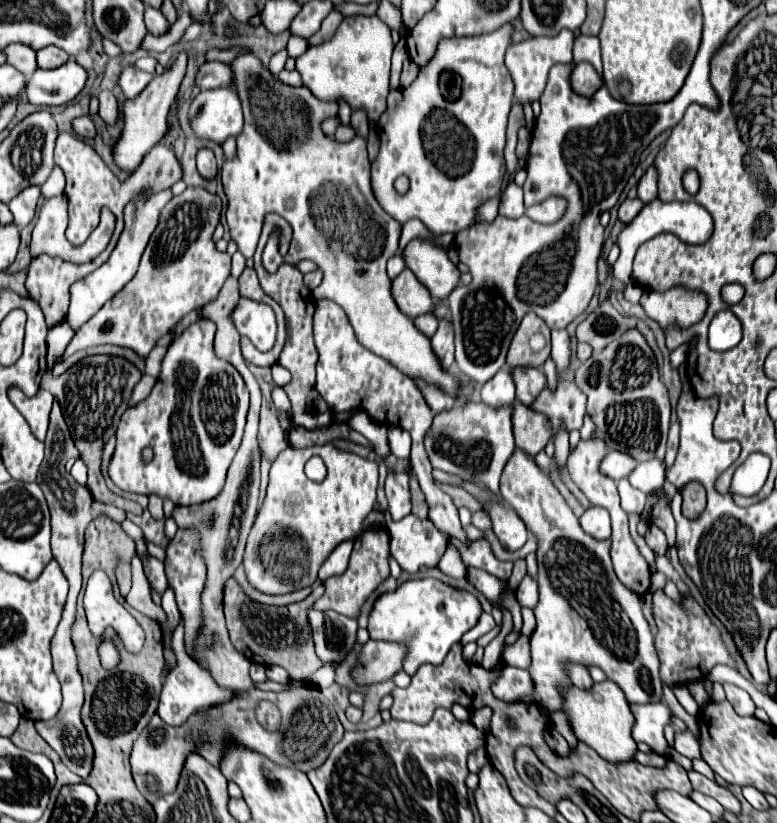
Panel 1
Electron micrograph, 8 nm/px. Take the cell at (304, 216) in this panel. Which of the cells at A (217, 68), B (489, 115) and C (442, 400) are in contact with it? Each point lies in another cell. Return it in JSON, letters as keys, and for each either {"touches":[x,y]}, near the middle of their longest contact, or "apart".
{"A":{"touches":[231,74]},"B":{"touches":[378,201]},"C":{"touches":[436,386]}}

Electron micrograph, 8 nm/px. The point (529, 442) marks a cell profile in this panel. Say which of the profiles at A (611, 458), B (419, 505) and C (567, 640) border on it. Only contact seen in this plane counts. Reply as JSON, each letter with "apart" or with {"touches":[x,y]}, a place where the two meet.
{"A":"apart","B":"apart","C":{"touches":[524,451]}}

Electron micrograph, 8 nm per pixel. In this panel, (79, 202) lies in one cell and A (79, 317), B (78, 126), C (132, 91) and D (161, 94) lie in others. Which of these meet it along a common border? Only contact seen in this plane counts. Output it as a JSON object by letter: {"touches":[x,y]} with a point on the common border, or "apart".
{"A":{"touches":[132,201]},"B":{"touches":[80,137]},"C":"apart","D":{"touches":[145,154]}}

